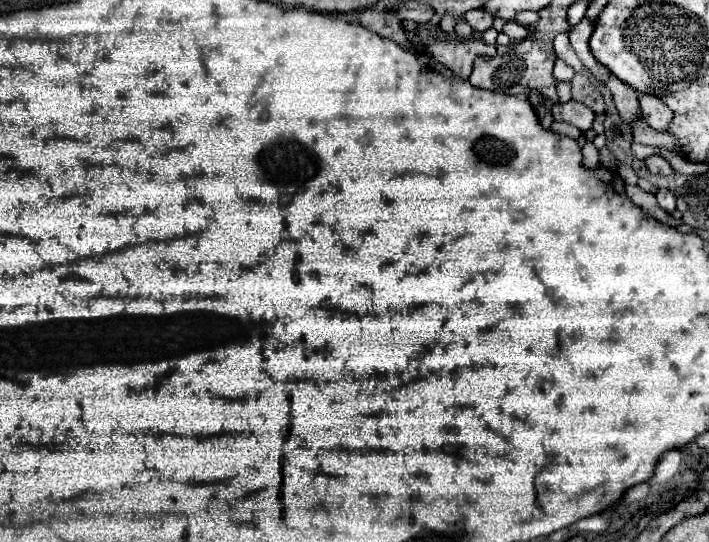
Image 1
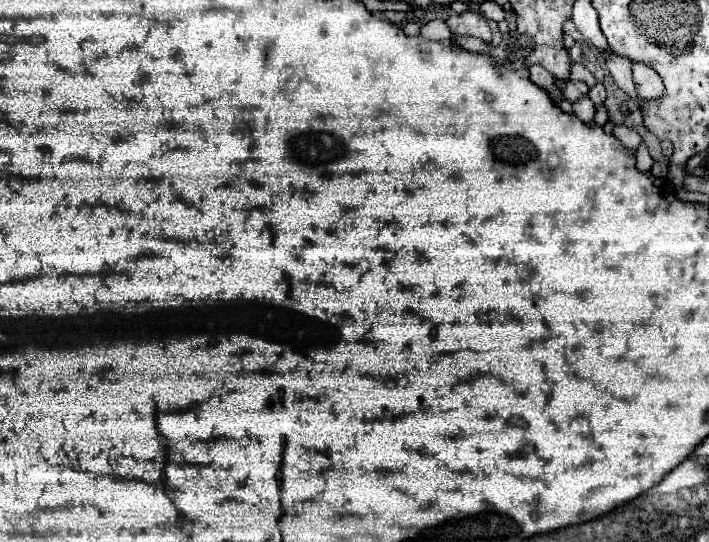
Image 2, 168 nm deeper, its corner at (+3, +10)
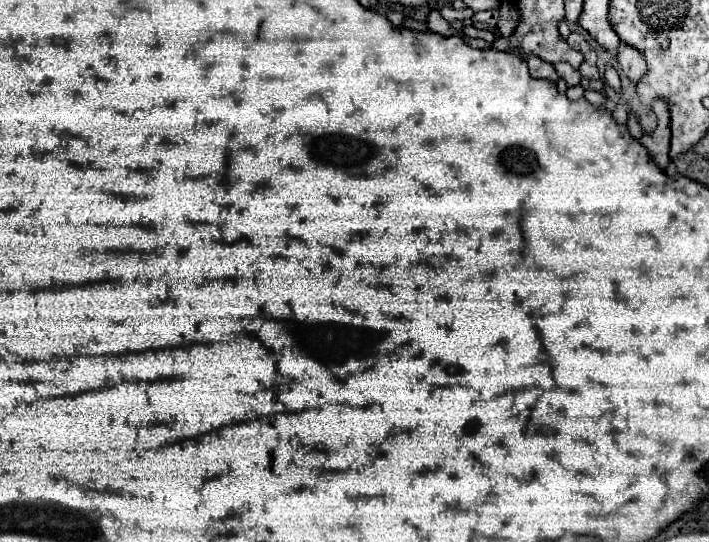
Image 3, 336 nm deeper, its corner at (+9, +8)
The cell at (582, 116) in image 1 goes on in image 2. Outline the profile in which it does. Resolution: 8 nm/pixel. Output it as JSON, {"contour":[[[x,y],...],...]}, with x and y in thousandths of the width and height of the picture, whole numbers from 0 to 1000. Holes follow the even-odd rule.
{"contour":[[[800,149],[800,153],[791,157],[794,179],[797,179],[800,186],[805,186],[805,190],[811,190],[817,179],[828,175],[828,168],[831,168],[831,161],[828,161],[822,149]]]}

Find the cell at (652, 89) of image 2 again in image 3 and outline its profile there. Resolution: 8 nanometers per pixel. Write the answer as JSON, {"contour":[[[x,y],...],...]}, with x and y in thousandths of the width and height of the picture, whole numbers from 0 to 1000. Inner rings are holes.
{"contour":[[[873,79],[873,116],[876,116],[876,127],[879,127],[879,135],[893,149],[893,153],[898,153],[907,138],[910,138],[910,109],[907,109],[907,101],[904,101],[904,94],[901,90],[896,90],[896,87],[890,87],[890,83],[884,83],[884,79]]]}

